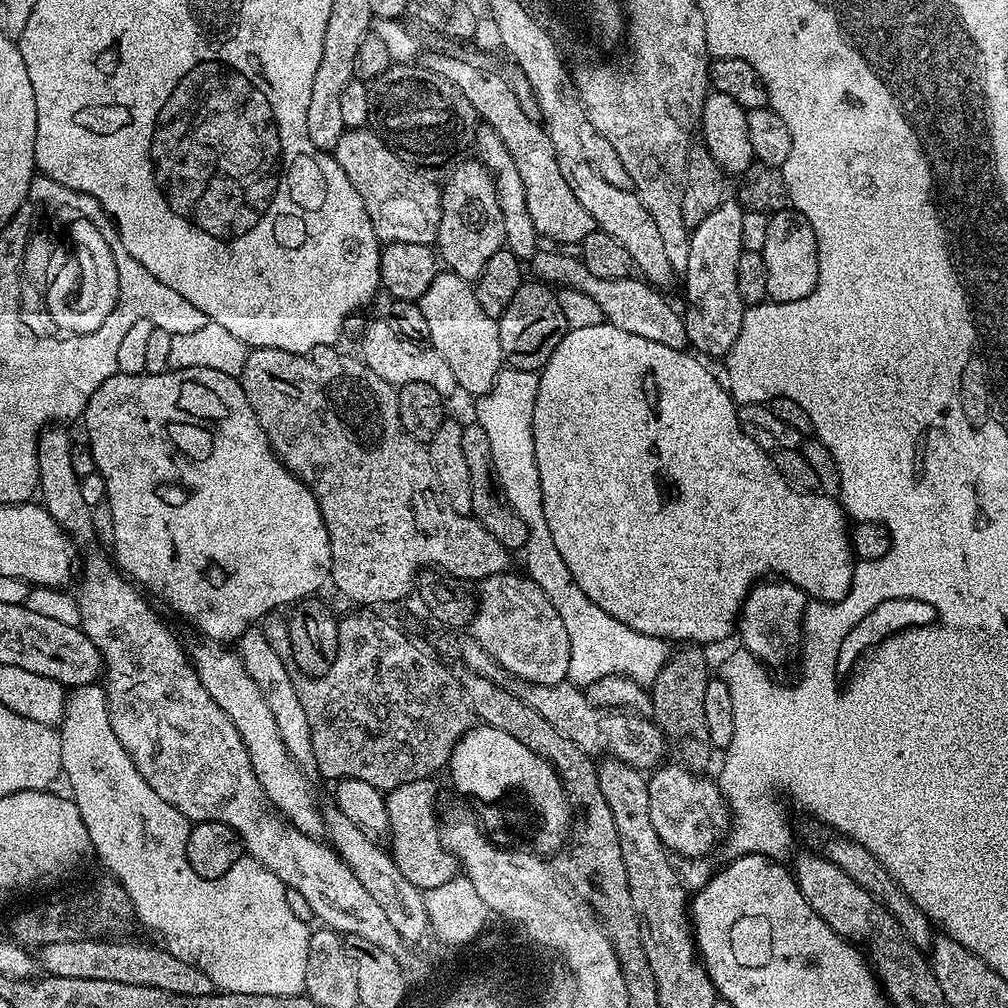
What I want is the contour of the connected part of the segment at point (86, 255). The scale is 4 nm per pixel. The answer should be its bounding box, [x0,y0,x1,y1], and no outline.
[46,217,118,335]

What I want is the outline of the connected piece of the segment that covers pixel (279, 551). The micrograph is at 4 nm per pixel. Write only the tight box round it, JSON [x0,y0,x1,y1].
[82,368,332,646]

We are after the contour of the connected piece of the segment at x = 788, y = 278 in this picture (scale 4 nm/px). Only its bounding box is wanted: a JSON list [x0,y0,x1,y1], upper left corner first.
[763,210,818,303]

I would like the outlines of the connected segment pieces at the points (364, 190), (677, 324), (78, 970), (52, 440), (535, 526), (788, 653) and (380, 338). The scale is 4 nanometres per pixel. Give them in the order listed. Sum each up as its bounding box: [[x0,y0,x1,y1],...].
[[334,127,441,245],[530,250,689,349],[38,938,214,995],[36,426,94,541],[475,367,670,690],[738,578,810,666],[358,318,457,398]]

